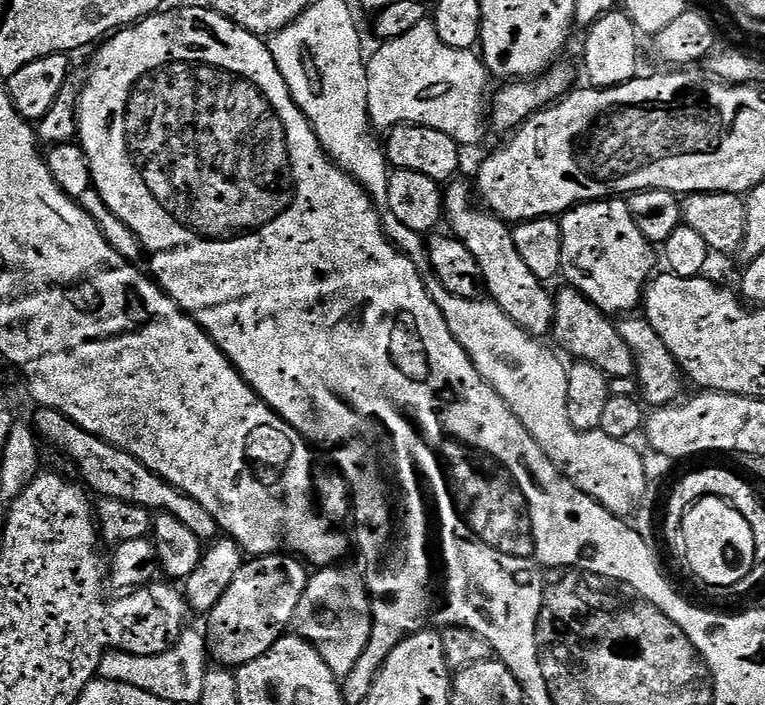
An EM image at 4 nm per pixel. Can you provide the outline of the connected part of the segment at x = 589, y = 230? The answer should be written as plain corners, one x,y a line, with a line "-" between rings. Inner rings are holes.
613,198
607,200
590,200
587,204
578,204
575,208
563,213
560,232
564,235
564,264
566,265
567,272
569,268
568,276
572,279
569,281
577,291
580,291
583,296
587,296
588,299
605,314
613,314
612,312
624,312
620,314
628,314
631,313
628,312
631,308
638,307
639,309
641,307
642,301
645,299
645,289
648,287
654,276
652,267
656,264
656,256
652,253
652,249
654,249
653,242
644,236
643,230
640,228
640,222
632,215
631,206
627,199

